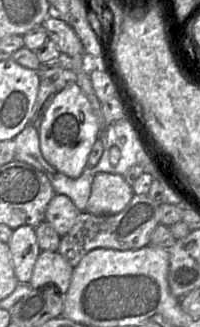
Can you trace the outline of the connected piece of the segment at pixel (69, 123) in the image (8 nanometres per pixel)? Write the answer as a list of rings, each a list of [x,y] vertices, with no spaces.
[[[76,82],[55,95],[42,117],[38,133],[44,159],[59,172],[78,178],[87,167],[89,154],[99,138],[99,124],[89,100]]]

